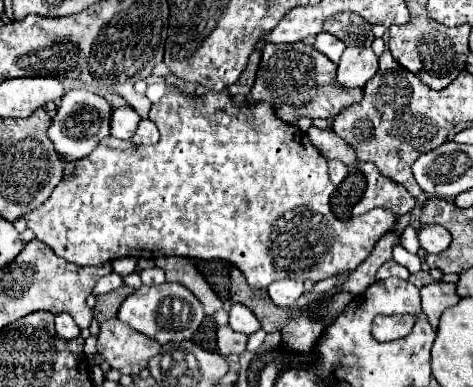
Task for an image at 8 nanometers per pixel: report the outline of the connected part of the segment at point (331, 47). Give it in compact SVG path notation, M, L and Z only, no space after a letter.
M320 32L316 36L316 42L314 42L314 48L320 50L322 54L326 54L334 64L340 62L340 56L342 56L346 46L342 40L338 40L336 36L328 34L328 32Z

